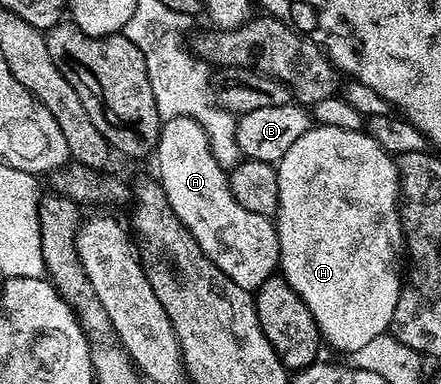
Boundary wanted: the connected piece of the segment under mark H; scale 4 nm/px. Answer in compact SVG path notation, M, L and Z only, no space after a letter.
M313 124L286 150L286 155L275 162L278 175L278 211L274 218L278 243L280 244L279 272L294 287L294 291L310 307L310 311L316 320L316 326L320 329L321 338L328 341L344 355L350 355L370 343L370 339L378 339L378 335L389 332L394 311L400 302L400 290L402 288L402 265L406 257L406 234L404 232L404 220L400 217L402 194L400 191L400 167L394 160L393 154L386 152L379 143L366 131L359 129L347 129L346 127L330 127L329 125Z

